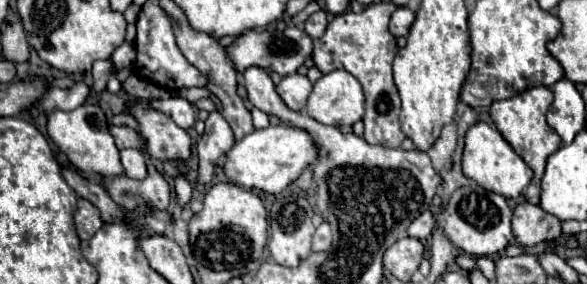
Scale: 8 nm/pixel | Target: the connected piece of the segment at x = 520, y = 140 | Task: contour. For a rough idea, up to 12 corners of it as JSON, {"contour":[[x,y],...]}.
{"contour":[[550,87],[494,101],[490,117],[532,167],[526,199],[540,203],[546,159],[560,137],[546,123]]}

